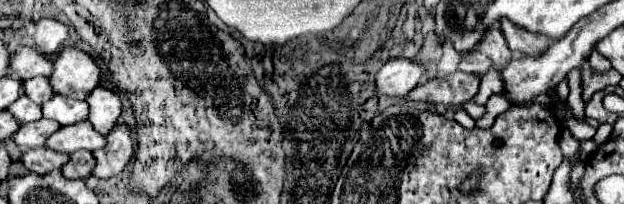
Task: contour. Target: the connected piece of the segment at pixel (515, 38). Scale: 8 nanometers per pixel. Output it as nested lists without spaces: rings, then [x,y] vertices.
[[[507,19],[501,21],[501,33],[505,35],[507,47],[511,51],[519,51],[523,55],[541,55],[549,47],[549,39],[543,35],[531,35],[525,29],[515,27]]]

